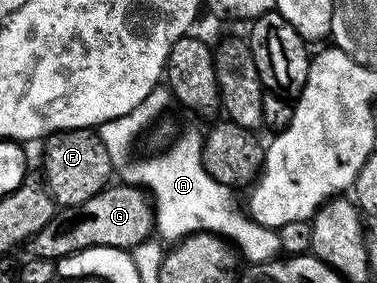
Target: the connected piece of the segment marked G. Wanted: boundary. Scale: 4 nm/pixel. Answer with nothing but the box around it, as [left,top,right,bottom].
[28,181,156,260]

